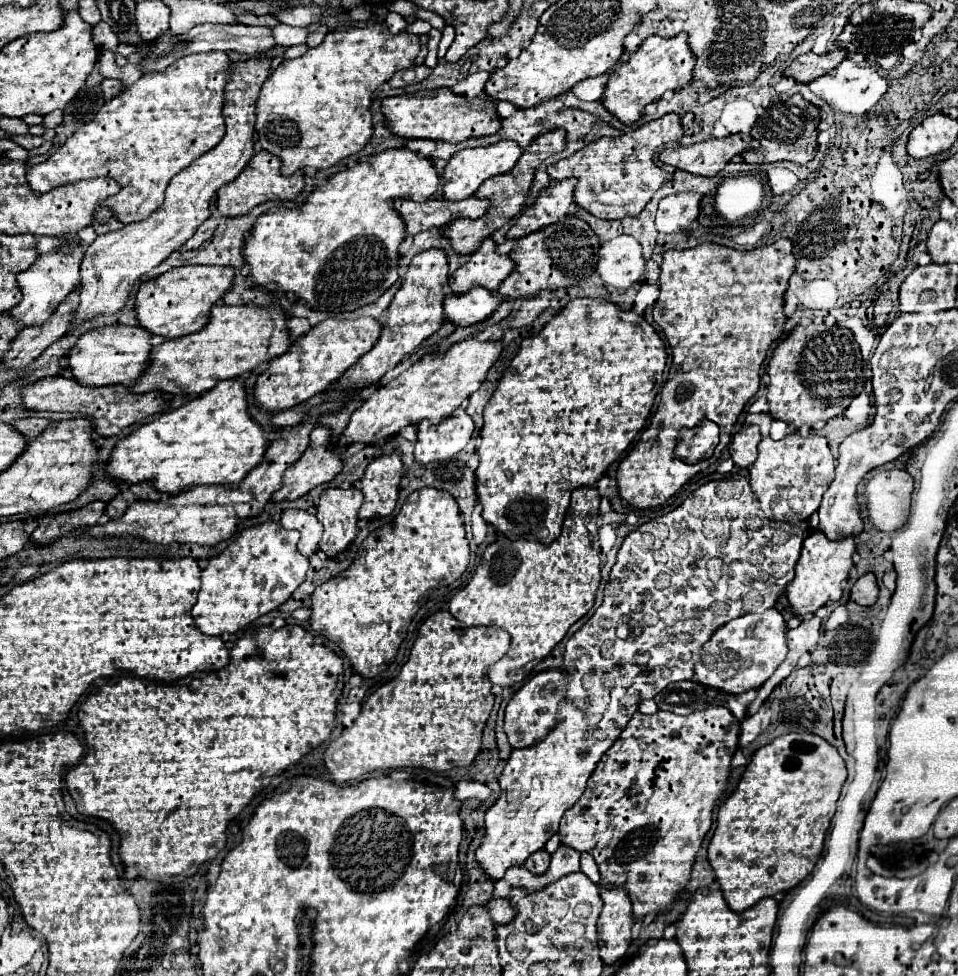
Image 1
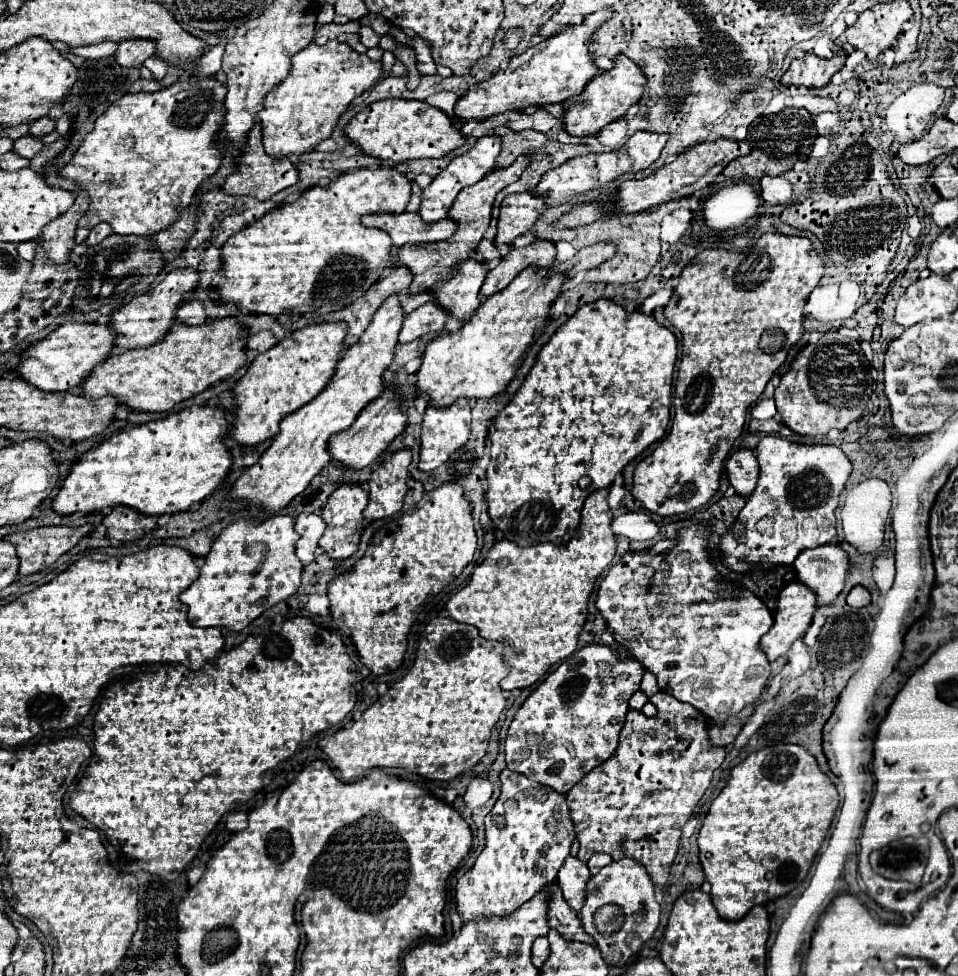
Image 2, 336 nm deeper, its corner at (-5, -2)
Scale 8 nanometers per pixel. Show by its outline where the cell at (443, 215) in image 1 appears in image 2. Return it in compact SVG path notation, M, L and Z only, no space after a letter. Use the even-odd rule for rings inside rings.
M374 214L362 216L362 224L368 228L378 228L390 234L394 246L404 246L408 242L440 242L454 234L456 224L452 220L440 220L438 224L426 224L418 214Z

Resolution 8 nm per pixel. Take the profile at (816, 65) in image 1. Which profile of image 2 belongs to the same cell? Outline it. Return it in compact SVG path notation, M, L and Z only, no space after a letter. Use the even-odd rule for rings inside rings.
M806 52L802 58L796 58L790 68L784 72L782 82L794 86L808 86L808 88L822 88L828 80L844 66L846 52L836 52L830 60L818 58L816 54Z

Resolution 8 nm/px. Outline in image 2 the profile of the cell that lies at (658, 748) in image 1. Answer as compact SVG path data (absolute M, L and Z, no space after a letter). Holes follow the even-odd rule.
M658 692L650 698L658 708L656 718L648 718L638 710L630 710L626 714L626 722L620 732L618 750L606 764L594 768L594 772L586 774L566 796L570 808L570 822L574 824L576 838L580 840L578 860L588 862L596 852L606 852L612 860L634 858L642 866L646 866L656 888L662 888L668 880L670 866L678 852L678 842L684 824L692 816L694 806L710 786L714 770L724 762L726 750L714 748L708 740L706 722L696 708L690 704L682 704L674 700L674 696L666 692Z

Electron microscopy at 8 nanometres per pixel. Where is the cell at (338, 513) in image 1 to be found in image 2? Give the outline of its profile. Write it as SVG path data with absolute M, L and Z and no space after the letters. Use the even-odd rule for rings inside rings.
M342 484L330 494L326 506L322 508L322 518L326 522L326 532L318 542L320 548L330 558L336 558L336 560L350 558L358 550L358 542L360 542L360 534L362 534L362 518L364 518L362 512L364 512L366 504L368 504L368 492L358 484L354 484L354 486Z

